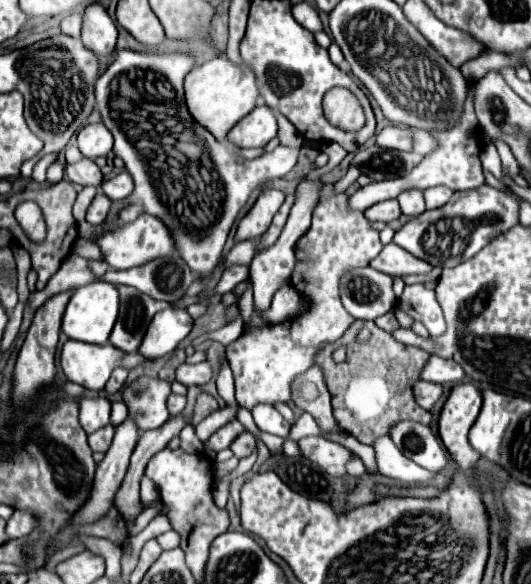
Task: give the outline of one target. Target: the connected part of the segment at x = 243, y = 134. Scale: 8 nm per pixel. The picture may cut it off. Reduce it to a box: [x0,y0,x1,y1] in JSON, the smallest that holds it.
[228,104,278,148]

